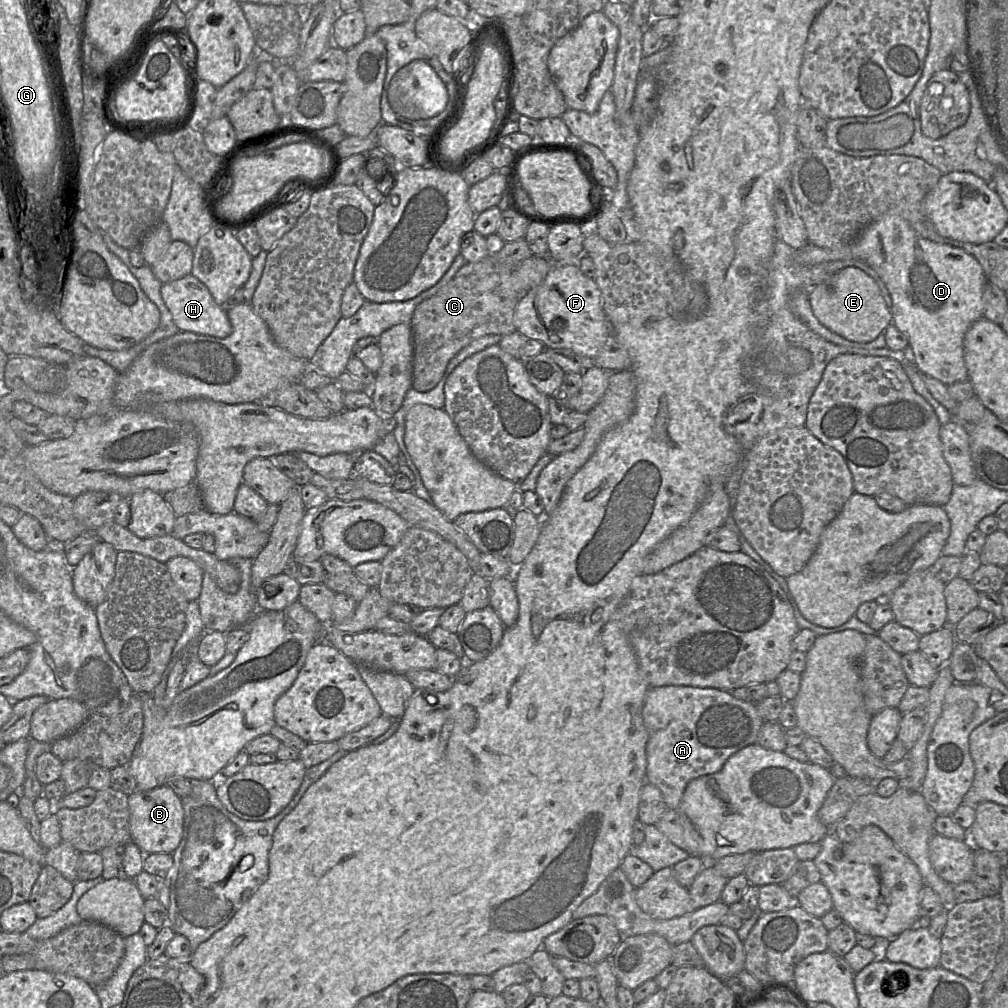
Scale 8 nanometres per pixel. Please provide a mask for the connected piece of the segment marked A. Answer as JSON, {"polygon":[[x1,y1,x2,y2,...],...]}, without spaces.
{"polygon":[[675,685,650,687,644,700,642,718,649,735,646,745,646,782,661,791,667,808,672,810,678,808,691,780,720,771,734,753,757,743,758,733,764,724,757,703,753,701,738,700,727,690]]}

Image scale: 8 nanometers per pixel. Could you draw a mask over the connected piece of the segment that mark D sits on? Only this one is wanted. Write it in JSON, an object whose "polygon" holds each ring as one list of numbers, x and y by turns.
{"polygon":[[889,211,867,225,853,241,833,248,820,248,808,243,795,251,794,260,800,265,816,265,835,260,858,260,867,264,882,278,890,293,892,324,908,337,916,368,945,385,969,380,963,342,969,327,983,317,983,292,987,283,982,266,972,254,962,248,923,237,901,214]]}

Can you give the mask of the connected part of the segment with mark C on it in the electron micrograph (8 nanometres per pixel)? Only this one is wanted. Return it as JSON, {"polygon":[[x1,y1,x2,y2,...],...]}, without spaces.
{"polygon":[[525,239,507,242,496,254,488,254,478,262,467,262,435,295,417,305,410,321,414,344,412,387,419,392,432,390,443,377,449,361,474,339,484,335,506,335,516,331,514,312,518,297,501,297,495,290,501,278,507,278,524,260,533,256]]}

